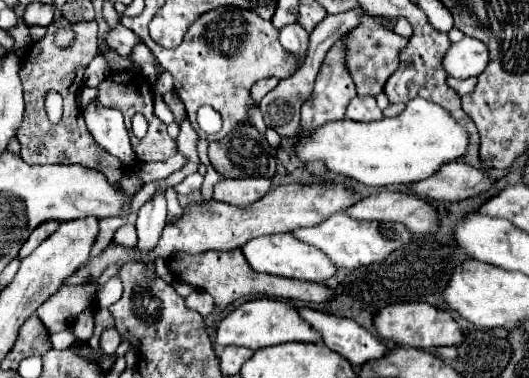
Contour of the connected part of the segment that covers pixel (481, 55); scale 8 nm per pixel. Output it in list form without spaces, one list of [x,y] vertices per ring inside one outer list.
[[[463,37],[459,43],[453,43],[443,59],[447,75],[457,79],[483,73],[487,63],[489,63],[487,45],[473,37]]]

